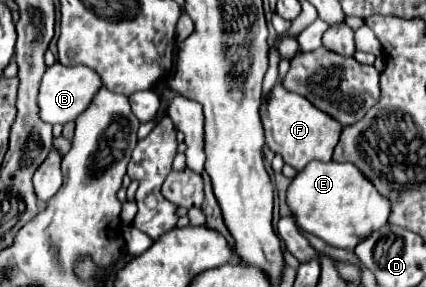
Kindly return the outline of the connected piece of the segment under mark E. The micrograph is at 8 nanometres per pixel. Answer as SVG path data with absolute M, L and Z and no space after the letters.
M311 161L303 171L299 171L289 183L287 205L295 223L303 231L339 249L355 249L355 245L369 237L369 233L383 227L389 219L391 207L355 165L335 161Z

